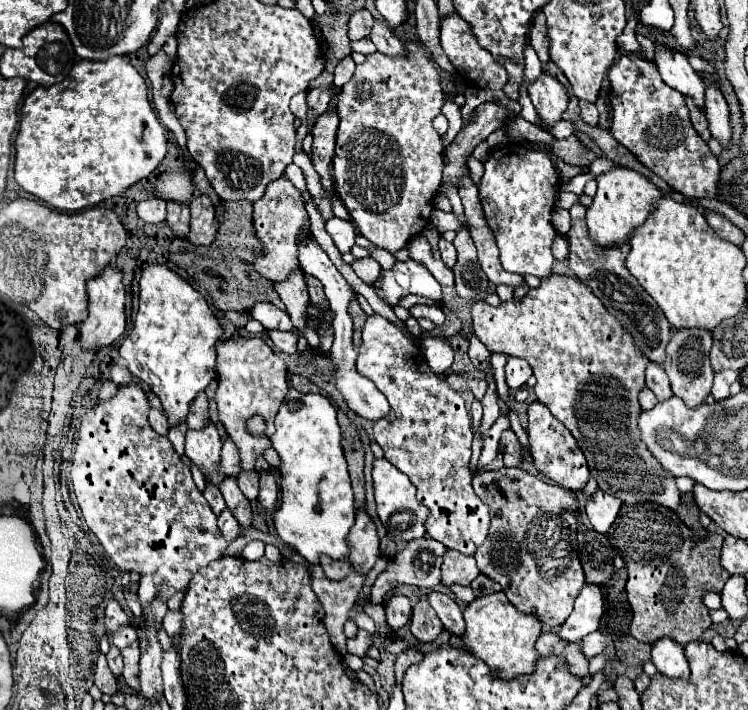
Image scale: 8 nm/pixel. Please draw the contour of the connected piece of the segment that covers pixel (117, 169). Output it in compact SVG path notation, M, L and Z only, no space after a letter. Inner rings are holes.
M114 56L108 58L104 62L90 62L90 60L80 60L74 64L72 68L72 78L66 78L62 84L50 86L50 88L36 88L34 92L30 92L20 108L20 128L18 128L18 136L16 136L16 168L14 168L14 178L16 182L30 194L34 194L36 198L40 198L42 202L46 202L48 206L56 208L56 210L82 210L88 206L94 206L102 200L114 198L118 194L124 194L130 186L134 186L136 182L140 182L142 178L146 178L150 172L154 172L158 168L158 164L162 162L162 158L166 156L166 130L160 124L150 98L148 98L148 86L146 80L138 74L138 70L124 58Z

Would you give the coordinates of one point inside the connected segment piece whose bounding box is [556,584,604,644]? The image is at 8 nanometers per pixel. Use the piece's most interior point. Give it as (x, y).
(589, 607)

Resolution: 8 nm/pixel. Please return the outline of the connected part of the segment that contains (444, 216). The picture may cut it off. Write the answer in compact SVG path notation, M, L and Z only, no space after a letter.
M438 208L432 210L430 222L436 226L436 230L440 232L440 236L442 236L444 232L448 232L448 230L456 230L456 232L460 230L458 218L456 218L452 212L442 212L442 210L438 210Z

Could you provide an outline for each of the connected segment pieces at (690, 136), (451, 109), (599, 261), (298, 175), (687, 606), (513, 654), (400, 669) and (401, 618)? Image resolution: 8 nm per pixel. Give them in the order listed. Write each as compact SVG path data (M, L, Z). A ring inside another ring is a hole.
M622 54L608 70L608 78L612 84L612 136L676 192L696 200L718 200L718 160L692 128L684 96L662 82L654 62L646 62L638 54Z
M444 100L442 114L450 120L450 130L448 130L448 134L442 138L442 142L448 144L448 142L452 142L452 138L458 134L458 106L456 106L452 100Z
M576 202L570 208L570 216L572 216L572 226L570 226L570 232L566 234L566 238L568 238L568 248L570 248L568 262L570 262L572 272L576 274L576 278L588 282L592 292L602 300L602 304L608 308L608 312L624 324L624 328L632 334L636 346L650 358L650 362L662 364L666 358L664 348L670 340L672 330L670 330L670 324L664 318L664 314L658 310L656 302L652 298L648 298L648 294L642 290L642 286L638 286L634 276L624 266L626 254L630 252L630 244L624 242L624 246L616 246L616 250L600 250L600 246L596 246L596 242L592 242L592 238L588 238L586 208L580 202Z
M290 164L290 166L286 168L284 176L286 176L286 178L300 190L300 194L302 194L302 202L308 204L310 194L308 194L308 190L306 190L306 182L304 182L304 174L302 174L302 170L300 170L296 164Z
M652 502L624 504L608 530L608 538L628 570L626 592L634 614L630 635L648 644L654 644L664 636L674 638L682 646L698 640L712 624L710 610L702 604L702 594L720 594L730 578L720 566L724 538L720 534L710 534L710 538L694 540L692 530L686 528L672 510Z
M494 592L488 596L480 596L472 604L468 604L468 608L464 610L464 620L466 632L462 640L466 648L476 658L484 660L496 676L510 680L520 674L532 674L532 670L536 668L536 660L540 658L534 644L542 634L542 622L534 612L524 614L510 604L504 592Z
M406 650L406 652L398 654L396 666L394 666L394 670L396 670L396 682L400 684L400 682L402 682L402 676L404 676L404 670L406 670L410 664L420 662L420 660L422 660L422 654L420 654L420 652L414 652L414 650Z
M392 596L386 606L386 622L392 630L400 630L410 620L410 600L406 596Z

